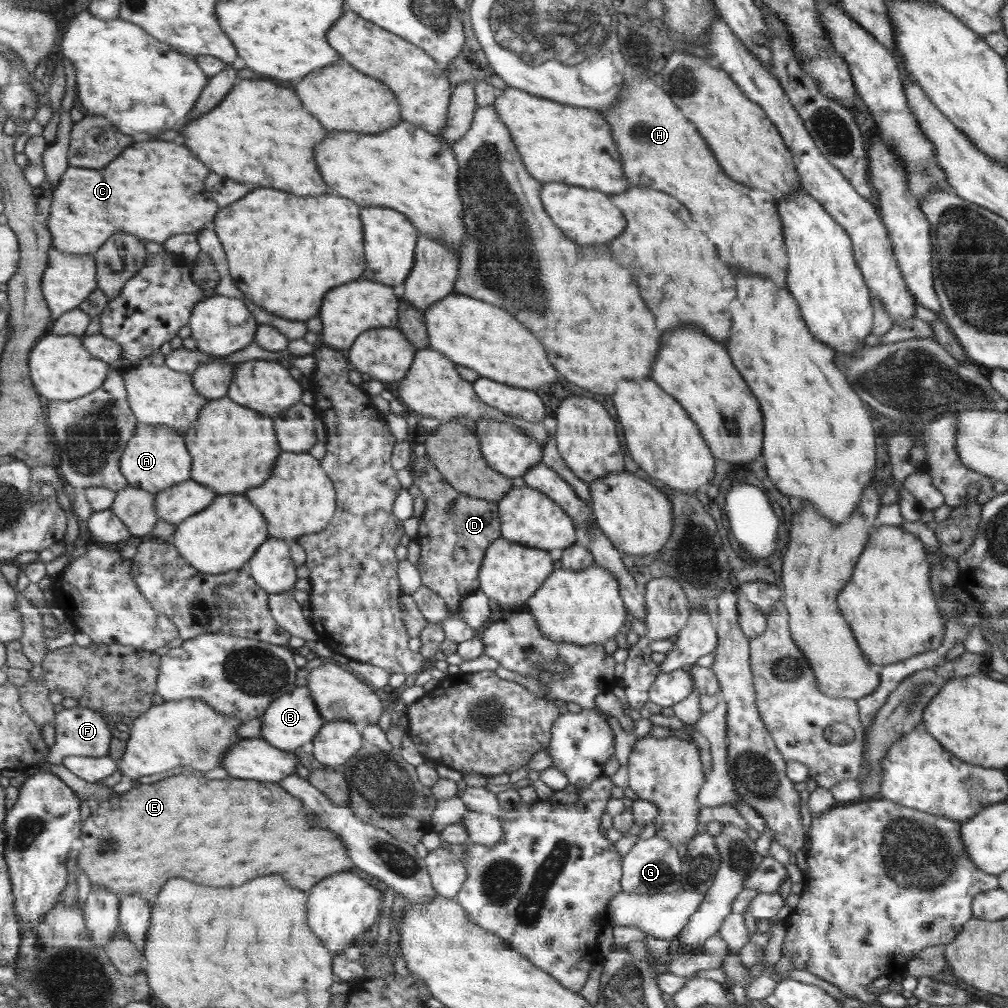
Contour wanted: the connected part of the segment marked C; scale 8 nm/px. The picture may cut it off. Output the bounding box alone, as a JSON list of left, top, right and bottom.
[49,138,222,255]

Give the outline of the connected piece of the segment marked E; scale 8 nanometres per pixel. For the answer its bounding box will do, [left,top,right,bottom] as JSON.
[78,772,356,903]

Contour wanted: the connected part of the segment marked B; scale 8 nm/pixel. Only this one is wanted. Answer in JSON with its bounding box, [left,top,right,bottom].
[260,686,326,751]

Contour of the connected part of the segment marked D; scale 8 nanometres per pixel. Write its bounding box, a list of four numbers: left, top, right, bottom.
[409,456,502,614]

